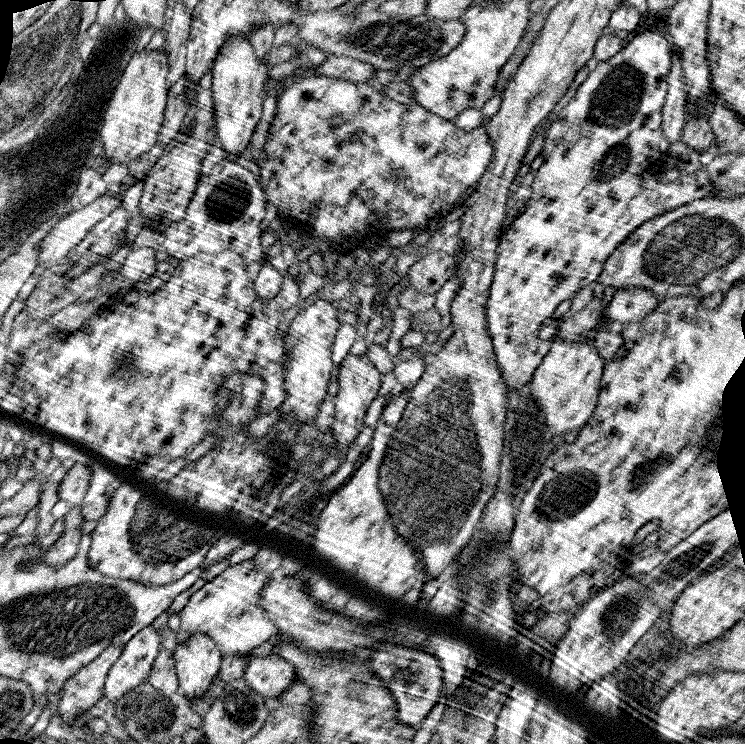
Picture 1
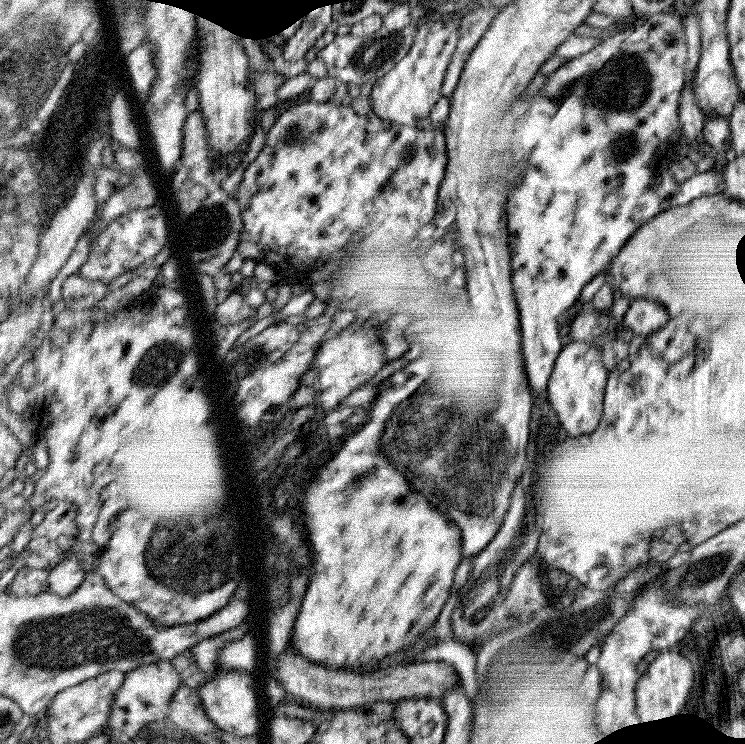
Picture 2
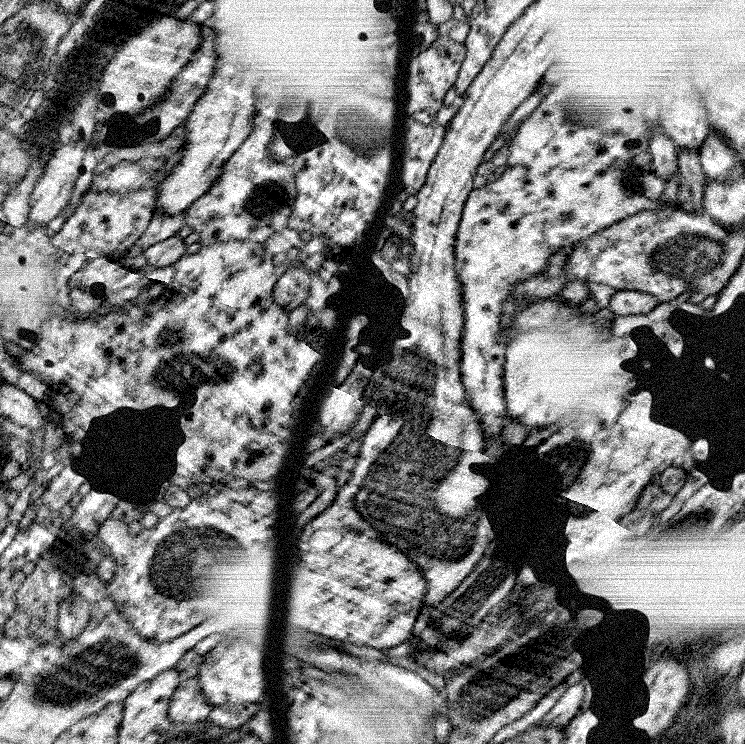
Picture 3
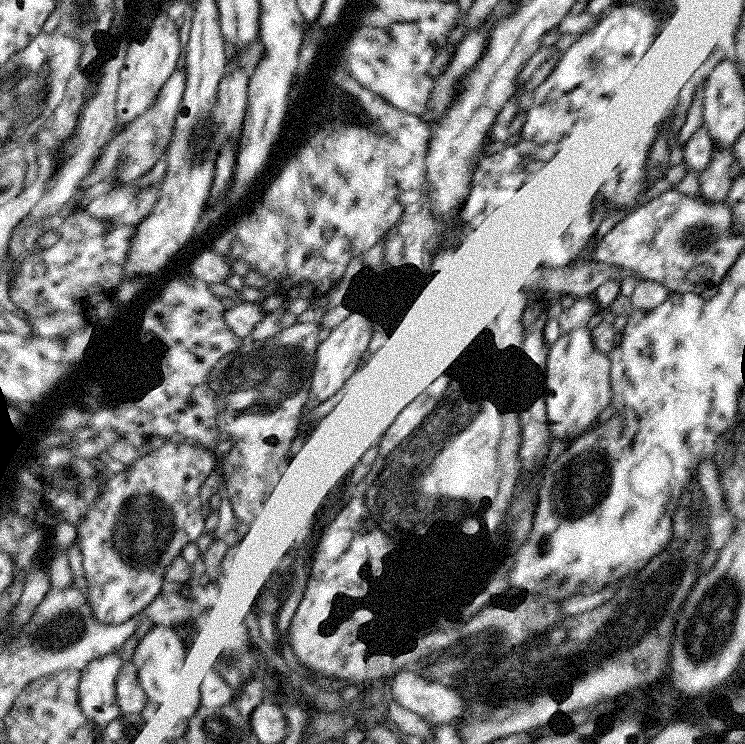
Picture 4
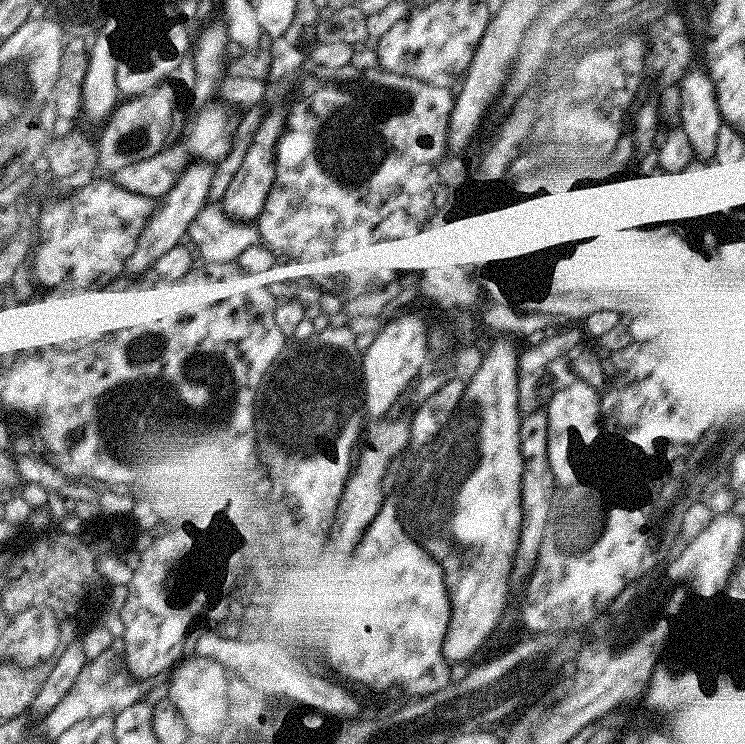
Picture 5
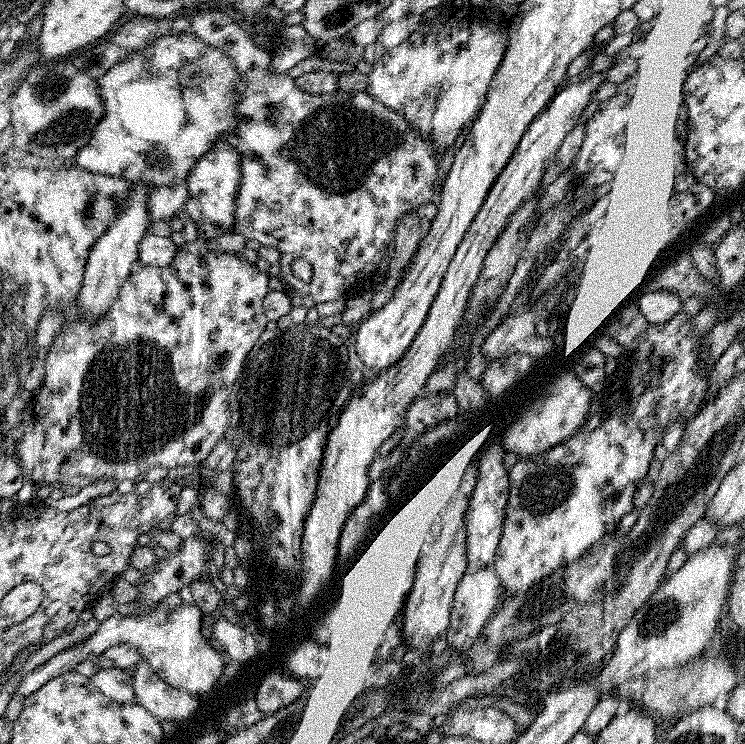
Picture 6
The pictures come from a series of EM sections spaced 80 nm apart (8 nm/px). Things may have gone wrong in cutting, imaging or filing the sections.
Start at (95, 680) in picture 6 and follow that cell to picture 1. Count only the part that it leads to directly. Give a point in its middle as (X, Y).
(137, 660)

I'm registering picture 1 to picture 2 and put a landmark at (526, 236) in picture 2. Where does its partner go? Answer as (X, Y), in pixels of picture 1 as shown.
(515, 255)

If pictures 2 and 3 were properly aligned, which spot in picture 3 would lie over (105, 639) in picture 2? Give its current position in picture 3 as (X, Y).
(107, 669)

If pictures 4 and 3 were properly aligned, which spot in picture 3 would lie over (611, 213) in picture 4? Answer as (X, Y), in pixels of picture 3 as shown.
(571, 227)

